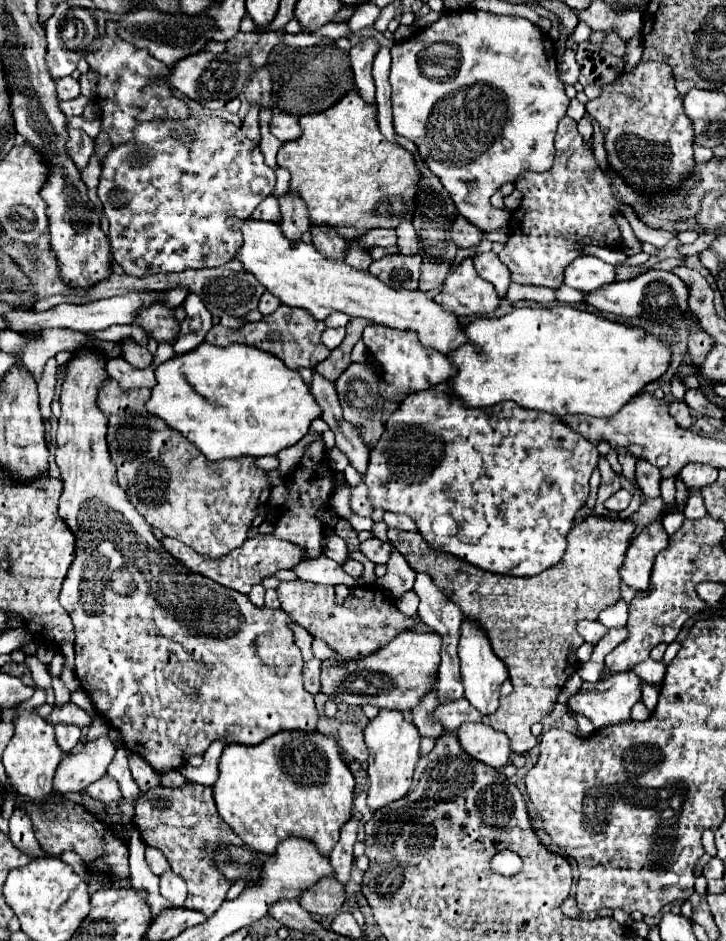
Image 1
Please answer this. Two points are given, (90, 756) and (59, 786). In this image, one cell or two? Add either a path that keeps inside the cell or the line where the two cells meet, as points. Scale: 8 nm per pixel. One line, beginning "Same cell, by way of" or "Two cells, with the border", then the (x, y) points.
Same cell, by way of (62, 779)

